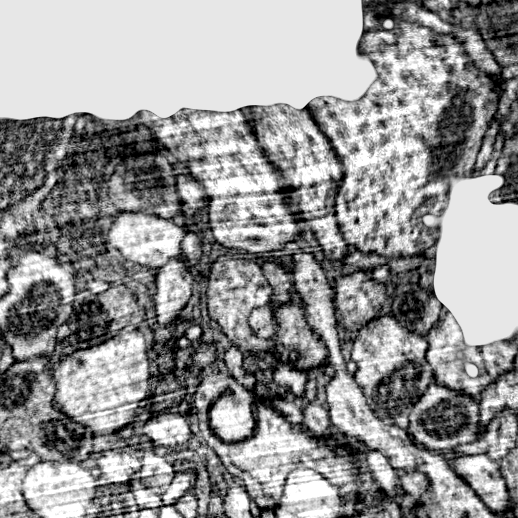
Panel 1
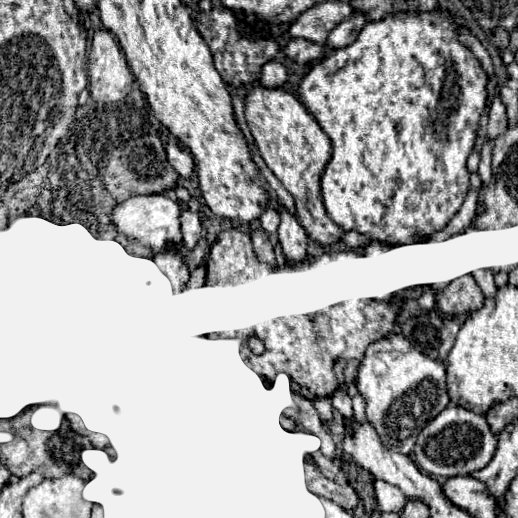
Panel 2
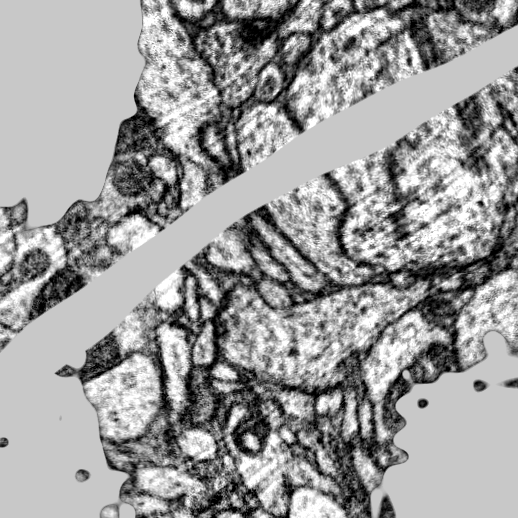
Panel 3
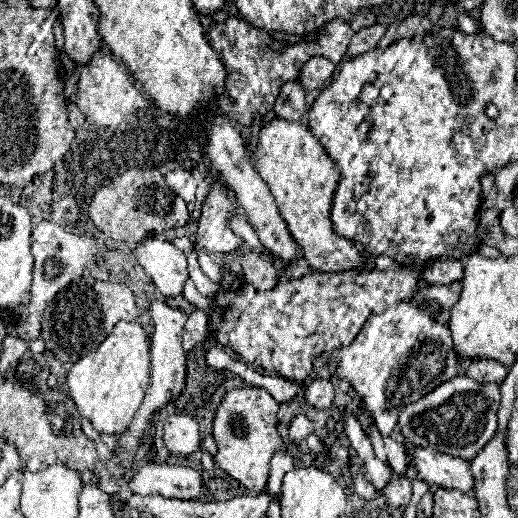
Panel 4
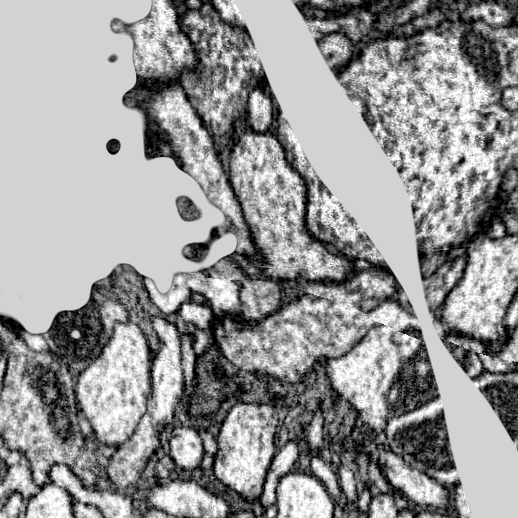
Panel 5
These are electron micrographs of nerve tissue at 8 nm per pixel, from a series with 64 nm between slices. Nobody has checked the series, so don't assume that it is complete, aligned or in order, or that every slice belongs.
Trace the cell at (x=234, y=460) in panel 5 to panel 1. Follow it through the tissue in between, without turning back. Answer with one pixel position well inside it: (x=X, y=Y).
(x=276, y=448)

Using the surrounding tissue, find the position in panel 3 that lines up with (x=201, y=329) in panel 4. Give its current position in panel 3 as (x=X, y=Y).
(x=211, y=352)

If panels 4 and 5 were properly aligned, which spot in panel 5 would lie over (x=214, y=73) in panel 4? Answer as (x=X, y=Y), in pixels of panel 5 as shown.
(x=191, y=67)

